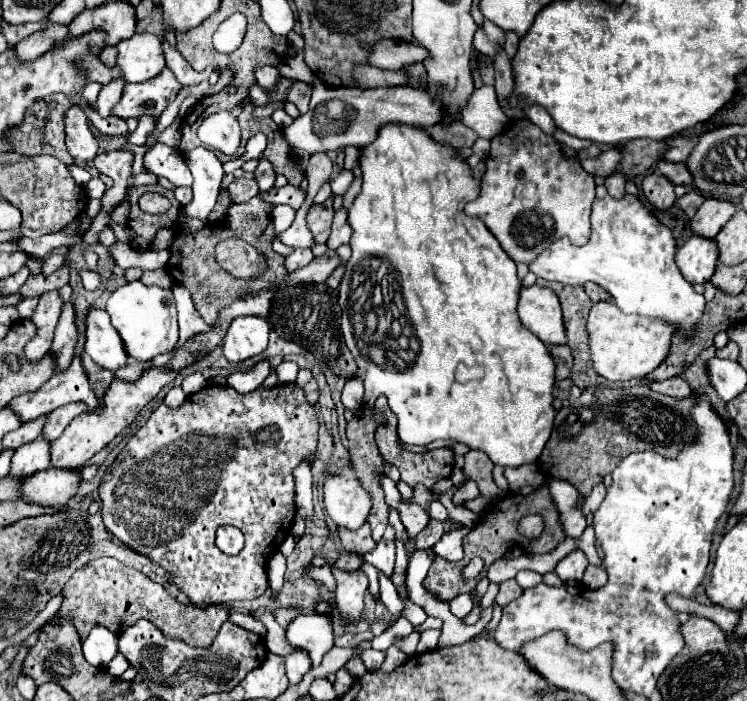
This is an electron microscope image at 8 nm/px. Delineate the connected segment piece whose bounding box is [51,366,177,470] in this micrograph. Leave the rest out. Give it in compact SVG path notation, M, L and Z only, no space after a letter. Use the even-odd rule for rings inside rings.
M151 366L141 374L139 380L135 382L125 382L115 378L109 386L109 390L103 396L103 406L101 410L93 412L83 412L79 414L67 428L65 432L51 444L51 466L53 468L83 468L87 460L97 454L103 446L107 446L119 432L123 432L143 410L143 406L153 400L163 386L173 382L177 378L175 370L169 370L165 366Z

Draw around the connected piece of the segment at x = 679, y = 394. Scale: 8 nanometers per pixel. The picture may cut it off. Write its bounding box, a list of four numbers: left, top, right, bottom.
[651,376,691,398]

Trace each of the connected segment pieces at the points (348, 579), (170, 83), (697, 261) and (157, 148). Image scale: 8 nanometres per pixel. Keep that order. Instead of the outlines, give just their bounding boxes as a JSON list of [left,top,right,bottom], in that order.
[[333,568,367,622],[113,66,183,118],[675,236,719,284],[145,142,193,186]]

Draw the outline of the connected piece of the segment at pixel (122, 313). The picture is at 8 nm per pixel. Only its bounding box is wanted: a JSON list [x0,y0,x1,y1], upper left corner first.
[105,280,179,360]

